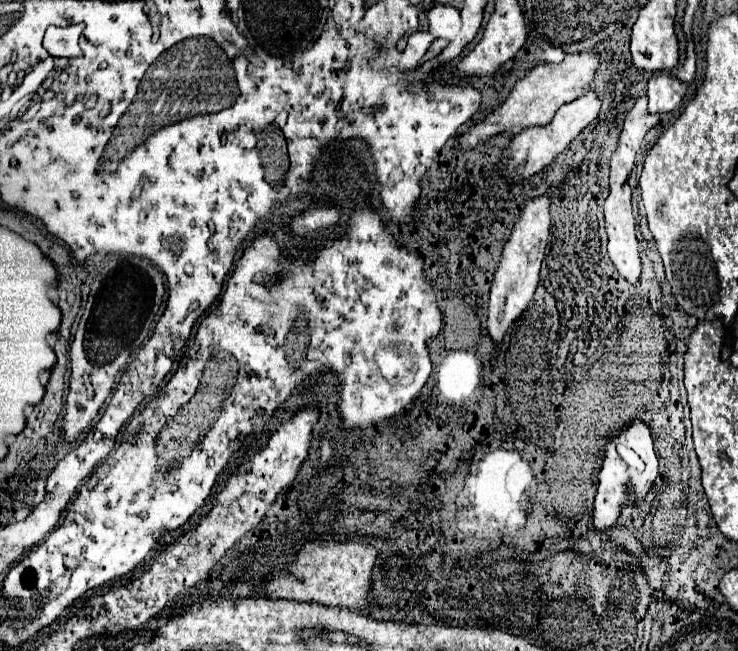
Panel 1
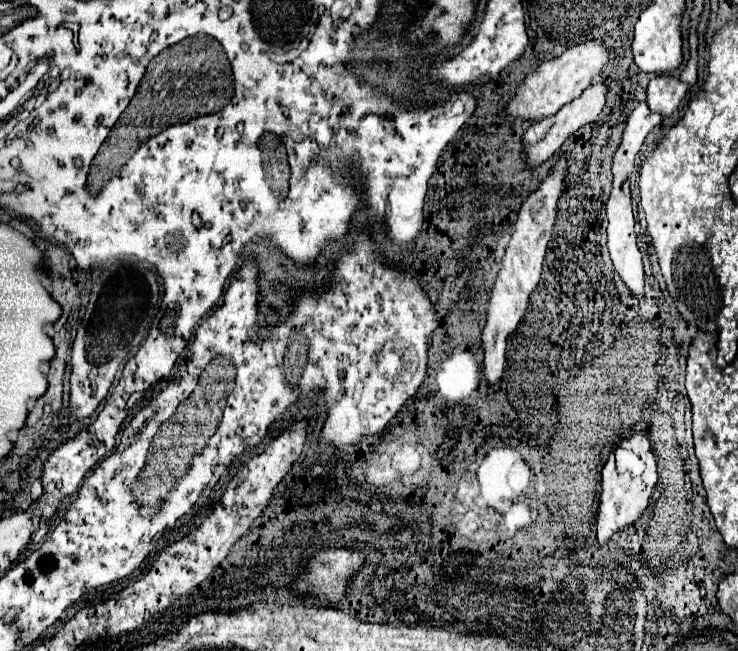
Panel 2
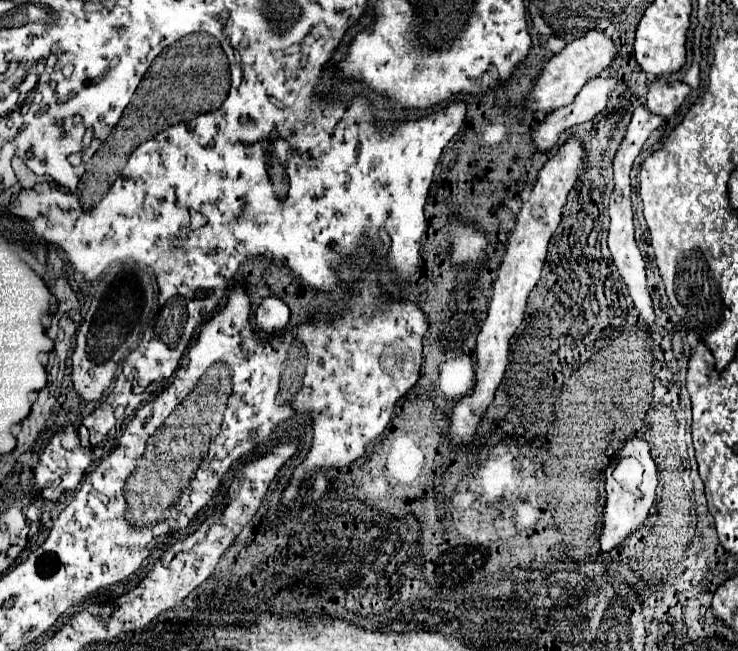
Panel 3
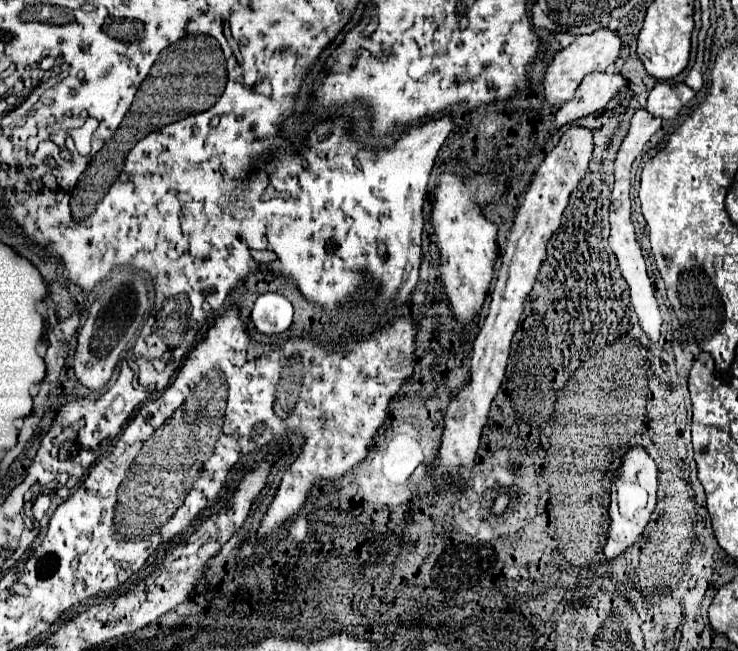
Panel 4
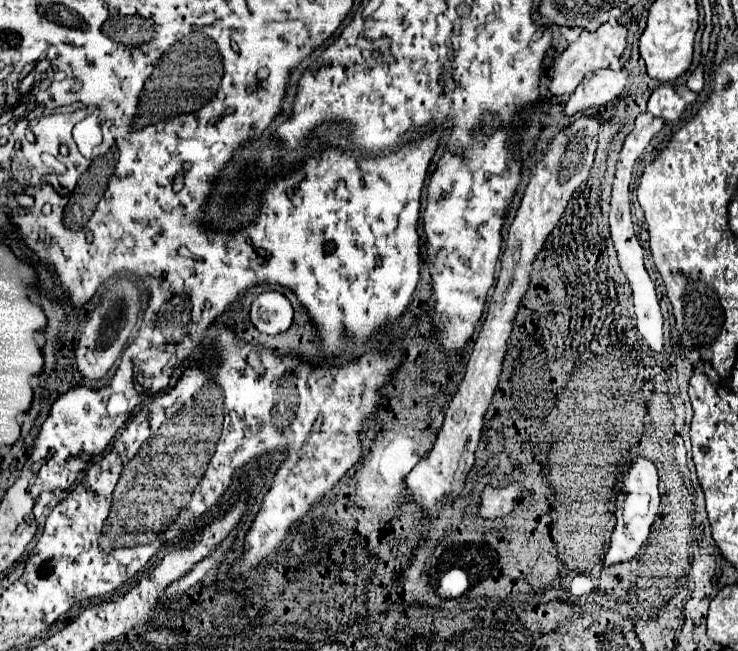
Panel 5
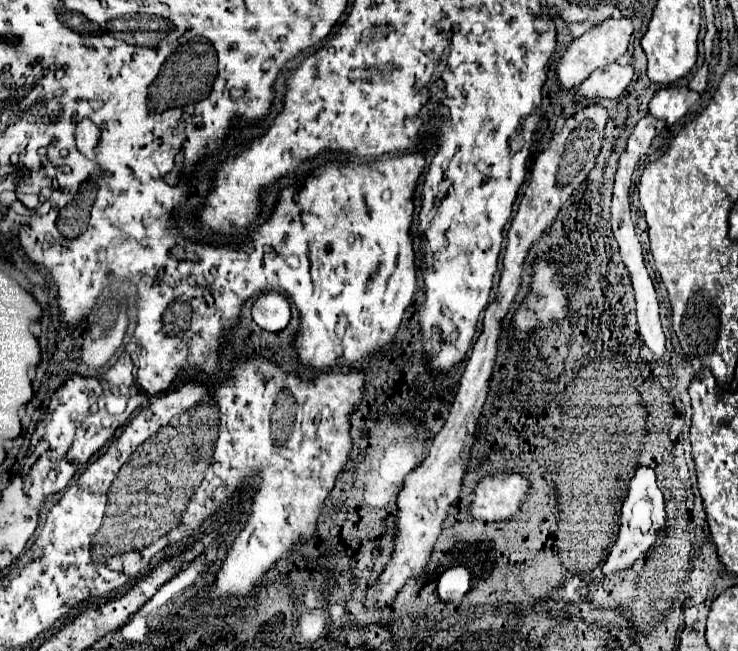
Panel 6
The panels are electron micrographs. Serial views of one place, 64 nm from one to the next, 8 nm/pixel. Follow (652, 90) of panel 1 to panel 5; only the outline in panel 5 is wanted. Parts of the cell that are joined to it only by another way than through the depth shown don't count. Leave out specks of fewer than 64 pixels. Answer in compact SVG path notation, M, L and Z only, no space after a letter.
M662 84L658 86L650 100L648 100L648 112L666 120L668 124L678 120L686 106L696 100L696 92L692 92L688 86L674 86L674 84Z

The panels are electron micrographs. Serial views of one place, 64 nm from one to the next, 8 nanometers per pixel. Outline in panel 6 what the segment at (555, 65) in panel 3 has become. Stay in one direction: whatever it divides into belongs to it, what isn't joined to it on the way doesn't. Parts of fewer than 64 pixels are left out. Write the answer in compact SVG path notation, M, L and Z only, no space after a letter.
M608 18L604 20L602 24L598 26L592 26L590 30L586 30L580 38L576 38L570 48L564 52L558 68L556 68L556 74L558 74L558 80L560 80L560 86L562 88L574 88L576 84L580 84L588 74L592 74L596 68L604 68L606 64L612 64L616 62L628 48L630 44L630 38L632 38L632 32L634 32L634 26L632 26L632 20L630 18Z

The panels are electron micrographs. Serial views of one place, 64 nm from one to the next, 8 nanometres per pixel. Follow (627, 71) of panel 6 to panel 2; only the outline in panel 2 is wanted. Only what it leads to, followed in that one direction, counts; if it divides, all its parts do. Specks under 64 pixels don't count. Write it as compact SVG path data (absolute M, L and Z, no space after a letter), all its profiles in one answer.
M596 82L596 84L590 84L576 100L572 100L570 104L566 104L564 108L560 108L560 112L556 112L554 116L550 118L544 118L540 122L534 122L526 132L524 132L524 138L522 138L522 146L526 150L526 156L528 156L528 166L538 166L542 164L544 160L548 160L550 156L554 156L554 152L562 146L562 142L572 134L576 132L580 126L584 124L590 124L596 120L596 116L602 112L604 104L606 104L606 84L602 82Z

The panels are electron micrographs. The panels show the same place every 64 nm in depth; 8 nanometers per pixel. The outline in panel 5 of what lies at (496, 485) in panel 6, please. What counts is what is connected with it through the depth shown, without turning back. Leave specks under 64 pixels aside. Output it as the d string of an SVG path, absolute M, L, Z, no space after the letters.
M512 482L508 486L500 486L500 488L494 488L488 484L480 496L478 514L488 520L508 516L514 510L514 504L516 504L516 498L520 496L520 492L522 492L520 482Z

